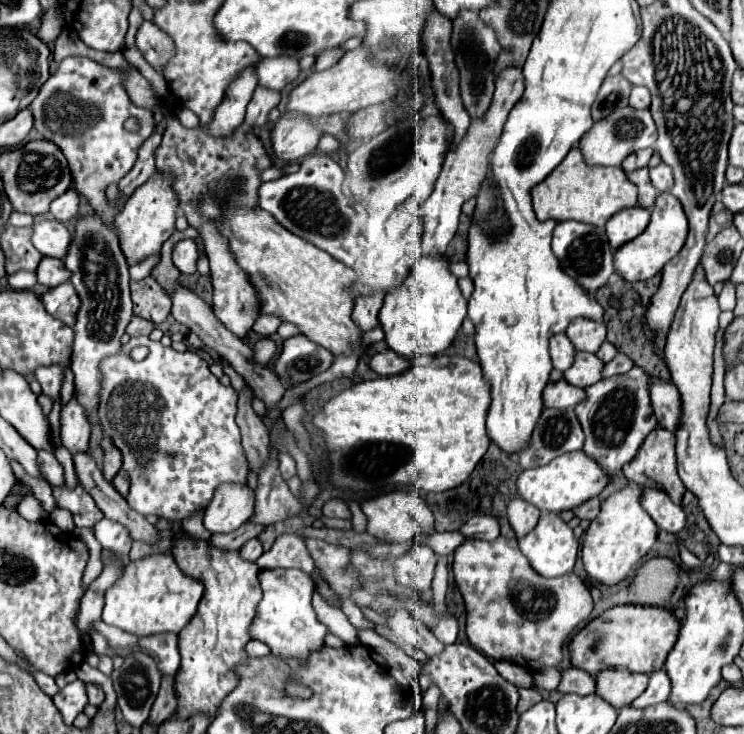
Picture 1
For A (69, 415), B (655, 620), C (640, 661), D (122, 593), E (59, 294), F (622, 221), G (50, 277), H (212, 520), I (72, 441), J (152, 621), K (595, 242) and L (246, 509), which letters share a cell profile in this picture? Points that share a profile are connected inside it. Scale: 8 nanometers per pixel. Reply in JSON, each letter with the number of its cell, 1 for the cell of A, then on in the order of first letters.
{"A":1,"B":2,"C":2,"D":3,"E":4,"F":5,"G":6,"H":7,"I":1,"J":3,"K":8,"L":7}

